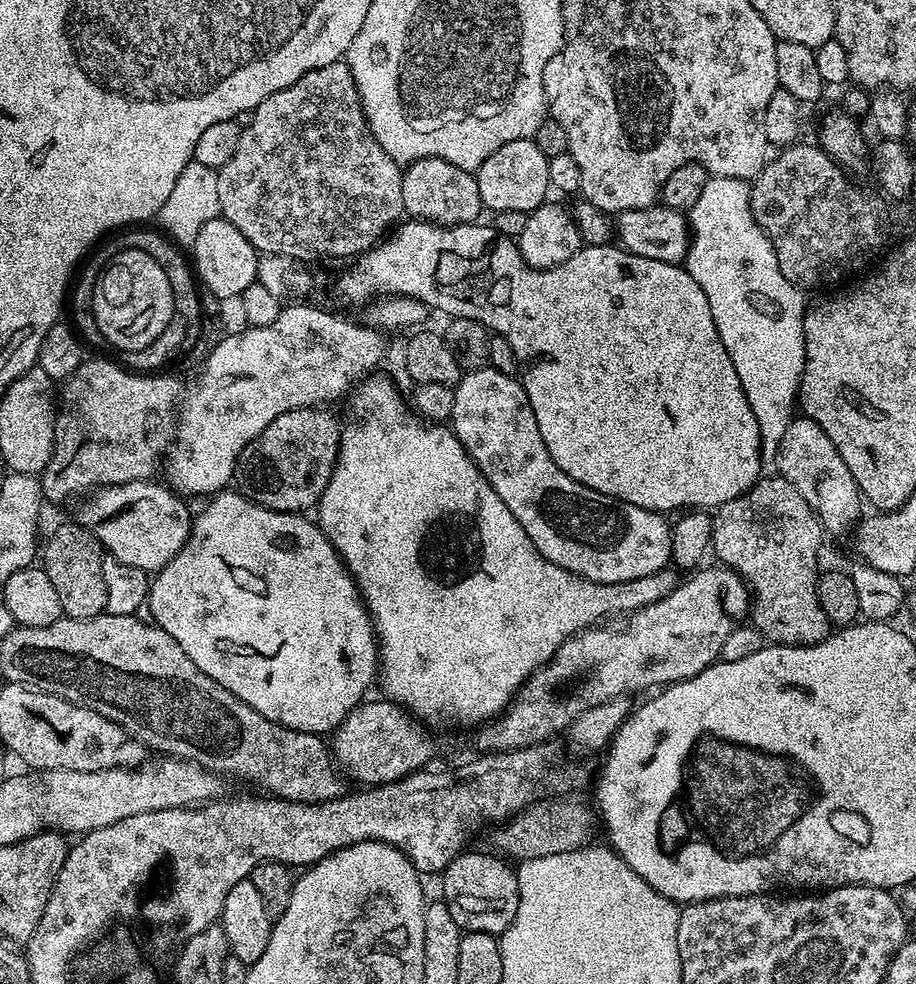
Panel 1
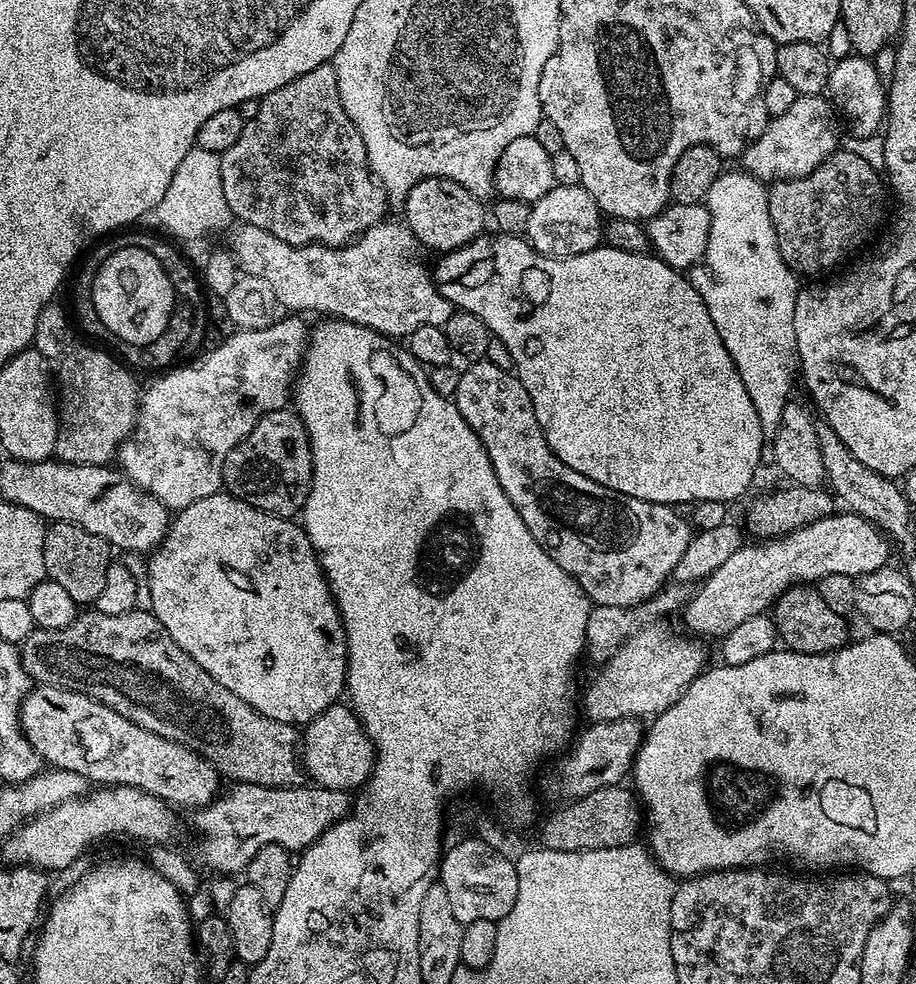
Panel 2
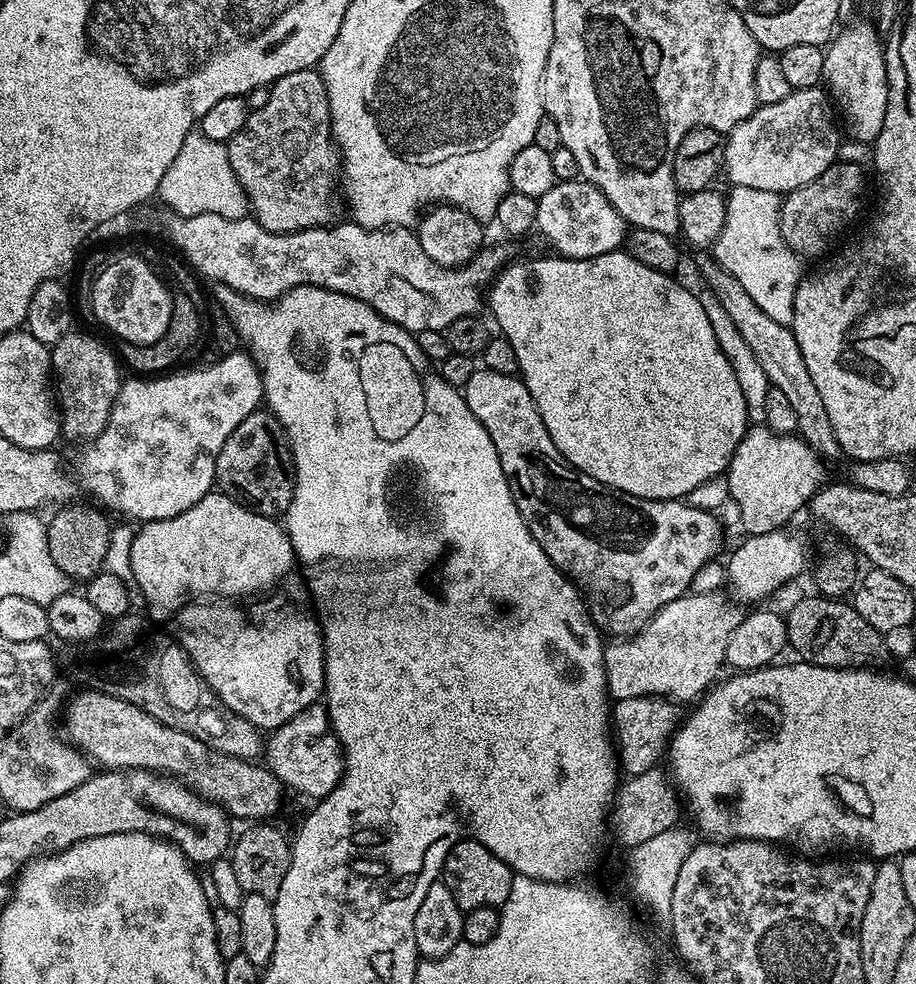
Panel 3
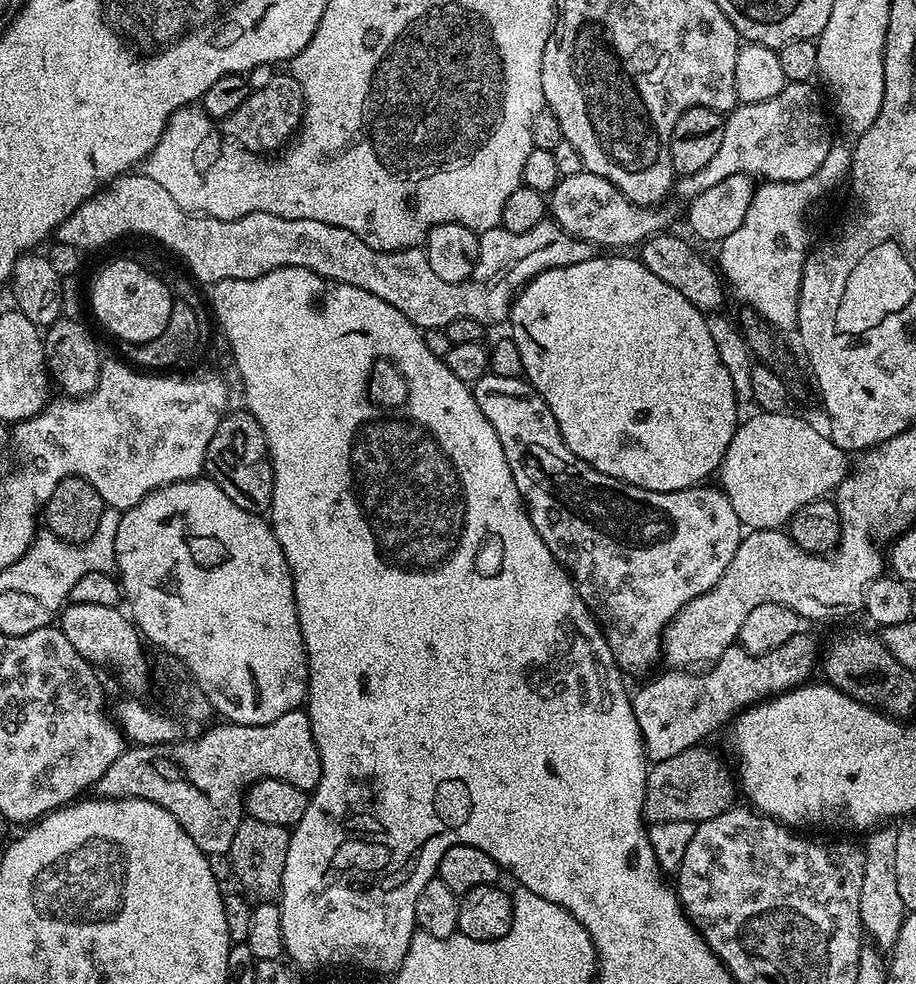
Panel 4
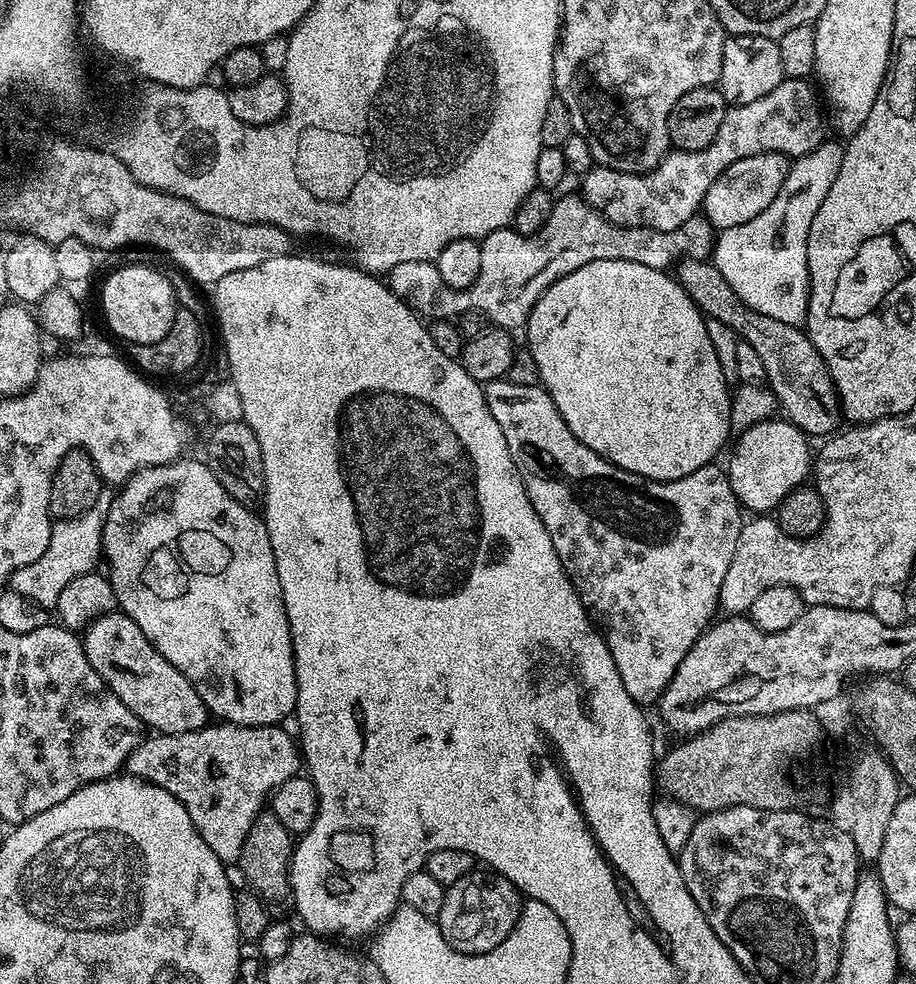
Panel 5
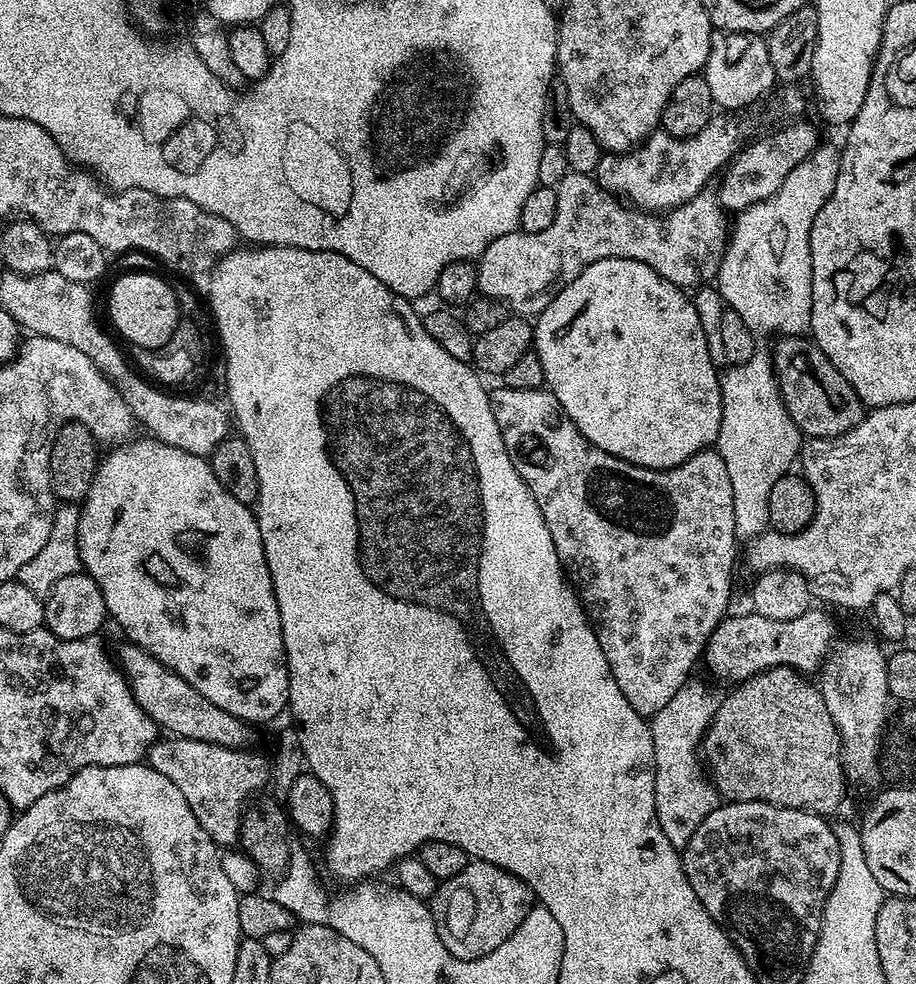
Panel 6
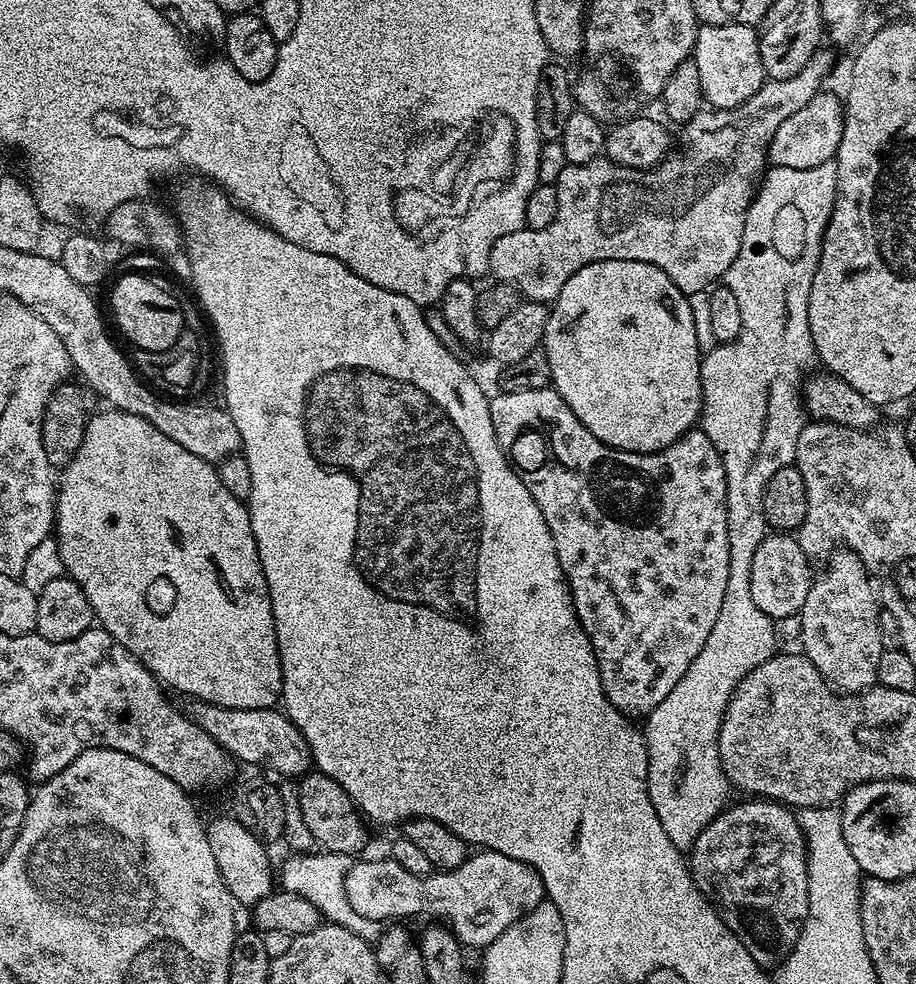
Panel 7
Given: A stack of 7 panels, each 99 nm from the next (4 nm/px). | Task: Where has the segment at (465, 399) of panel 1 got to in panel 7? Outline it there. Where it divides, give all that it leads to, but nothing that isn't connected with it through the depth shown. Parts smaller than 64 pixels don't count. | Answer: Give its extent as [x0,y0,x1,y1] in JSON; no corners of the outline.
[488,386,730,718]

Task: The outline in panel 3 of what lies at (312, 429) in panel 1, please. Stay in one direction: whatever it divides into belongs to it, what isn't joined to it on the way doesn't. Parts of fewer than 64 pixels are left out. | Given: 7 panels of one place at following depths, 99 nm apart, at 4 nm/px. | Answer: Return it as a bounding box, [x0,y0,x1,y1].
[216,410,295,518]

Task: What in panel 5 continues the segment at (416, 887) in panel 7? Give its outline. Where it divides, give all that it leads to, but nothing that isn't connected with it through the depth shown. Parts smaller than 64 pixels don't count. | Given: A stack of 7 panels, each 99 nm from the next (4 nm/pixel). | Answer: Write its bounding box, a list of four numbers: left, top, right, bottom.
[438,870,521,956]

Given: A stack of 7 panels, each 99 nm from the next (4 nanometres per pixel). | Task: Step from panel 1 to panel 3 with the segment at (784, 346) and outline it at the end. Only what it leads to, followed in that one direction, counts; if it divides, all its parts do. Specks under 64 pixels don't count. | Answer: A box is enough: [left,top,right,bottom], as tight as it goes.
[714,188,801,325]

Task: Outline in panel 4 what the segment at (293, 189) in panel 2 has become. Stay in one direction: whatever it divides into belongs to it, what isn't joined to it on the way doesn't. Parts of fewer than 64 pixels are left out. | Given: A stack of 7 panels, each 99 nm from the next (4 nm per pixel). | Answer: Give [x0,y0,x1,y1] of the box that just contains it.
[227,74,304,154]

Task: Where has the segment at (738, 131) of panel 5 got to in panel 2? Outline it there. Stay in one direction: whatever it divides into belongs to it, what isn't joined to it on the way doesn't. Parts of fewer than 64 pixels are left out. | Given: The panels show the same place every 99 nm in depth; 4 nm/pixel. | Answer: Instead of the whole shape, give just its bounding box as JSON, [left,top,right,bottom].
[526,95,842,256]

